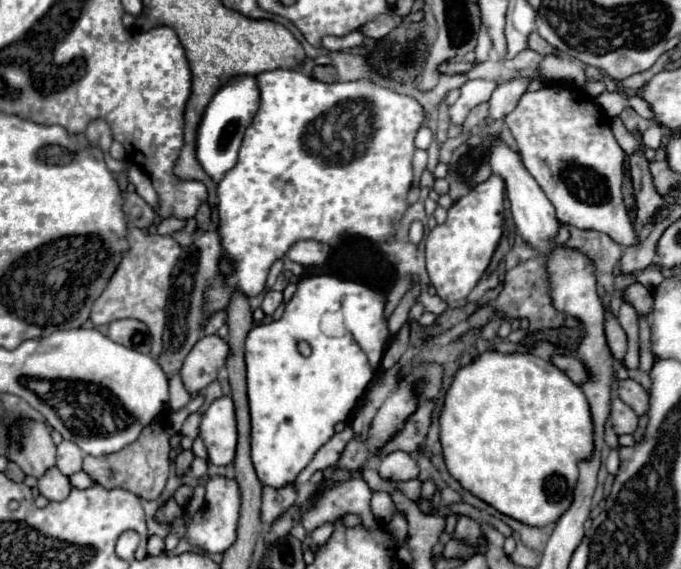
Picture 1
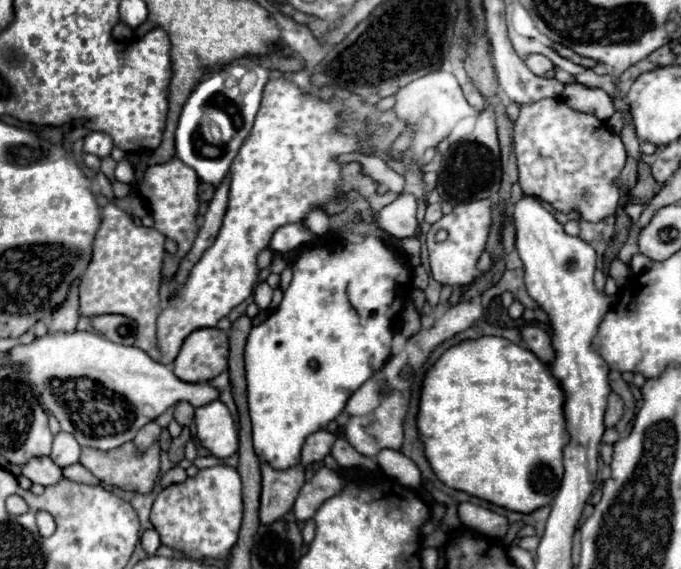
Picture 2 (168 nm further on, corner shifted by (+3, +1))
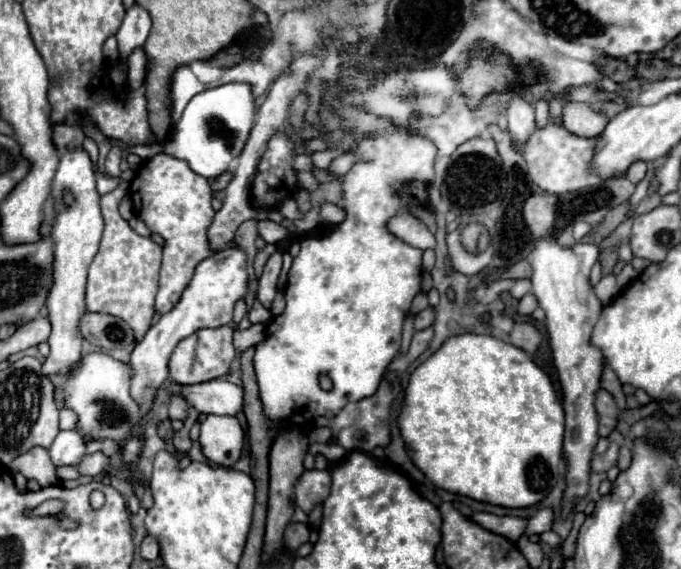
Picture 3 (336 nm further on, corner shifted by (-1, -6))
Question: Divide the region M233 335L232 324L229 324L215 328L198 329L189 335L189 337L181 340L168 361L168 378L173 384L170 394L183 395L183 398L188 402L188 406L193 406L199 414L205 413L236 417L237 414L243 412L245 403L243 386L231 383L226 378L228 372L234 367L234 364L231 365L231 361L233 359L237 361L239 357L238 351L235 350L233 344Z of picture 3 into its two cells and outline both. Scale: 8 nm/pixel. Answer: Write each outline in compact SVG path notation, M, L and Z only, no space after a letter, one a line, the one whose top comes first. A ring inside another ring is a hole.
M232 324L221 325L215 328L198 329L189 337L181 340L175 347L169 361L168 378L173 386L188 386L198 383L206 383L213 379L226 377L234 367L231 361L237 361L239 354L233 344L234 330Z
M226 377L188 386L173 386L170 394L180 394L197 412L236 417L244 409L243 386L227 381Z

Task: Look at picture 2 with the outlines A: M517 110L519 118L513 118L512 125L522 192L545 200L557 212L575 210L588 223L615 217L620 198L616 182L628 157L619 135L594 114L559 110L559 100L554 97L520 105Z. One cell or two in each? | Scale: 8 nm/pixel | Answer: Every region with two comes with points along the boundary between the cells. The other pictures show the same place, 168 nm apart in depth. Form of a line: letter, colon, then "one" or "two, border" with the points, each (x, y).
A: one

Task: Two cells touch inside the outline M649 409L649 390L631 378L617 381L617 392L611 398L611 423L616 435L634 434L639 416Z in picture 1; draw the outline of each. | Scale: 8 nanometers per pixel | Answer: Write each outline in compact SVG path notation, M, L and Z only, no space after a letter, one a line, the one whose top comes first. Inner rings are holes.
M631 378L617 381L617 392L619 399L622 399L626 405L639 416L647 414L649 409L649 390L644 390L642 385Z
M612 395L611 398L611 423L616 435L634 434L638 428L639 415L634 410L626 405L617 395Z

